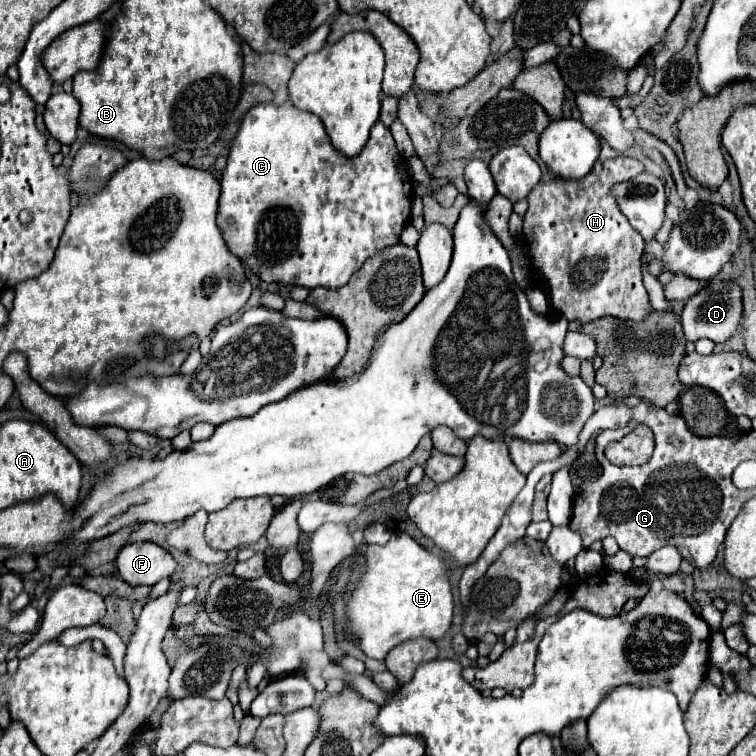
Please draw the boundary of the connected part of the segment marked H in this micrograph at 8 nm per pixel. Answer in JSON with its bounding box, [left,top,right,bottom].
[524,157,652,325]

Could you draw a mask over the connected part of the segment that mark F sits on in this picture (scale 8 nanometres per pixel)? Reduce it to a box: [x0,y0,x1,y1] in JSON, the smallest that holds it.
[116,541,178,585]

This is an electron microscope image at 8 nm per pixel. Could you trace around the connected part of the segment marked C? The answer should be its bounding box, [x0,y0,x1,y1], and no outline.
[216,103,412,289]

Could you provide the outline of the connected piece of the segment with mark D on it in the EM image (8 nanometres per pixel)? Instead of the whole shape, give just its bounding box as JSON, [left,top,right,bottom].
[682,281,742,343]

